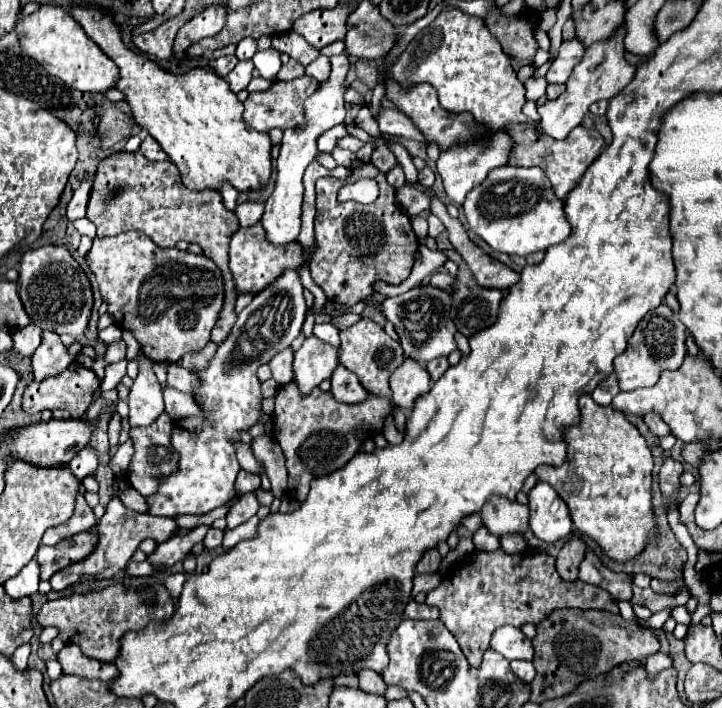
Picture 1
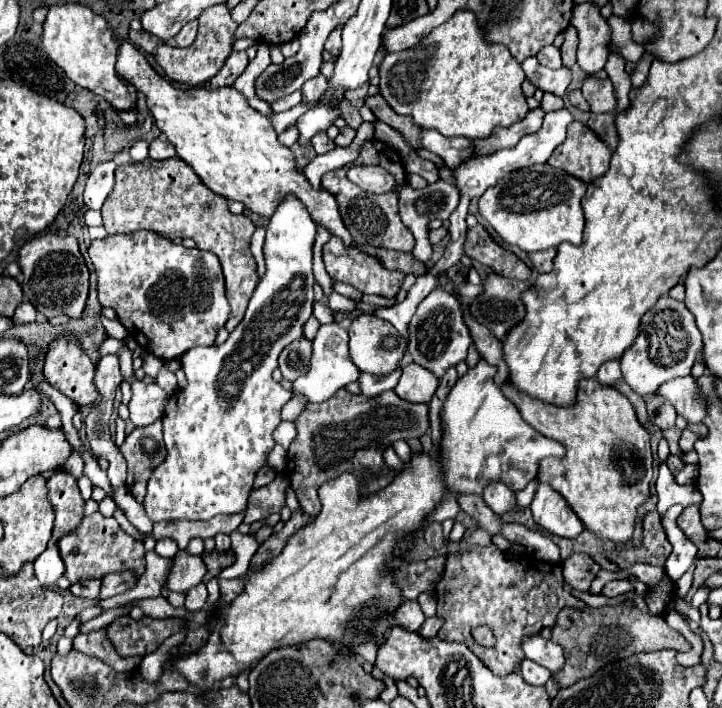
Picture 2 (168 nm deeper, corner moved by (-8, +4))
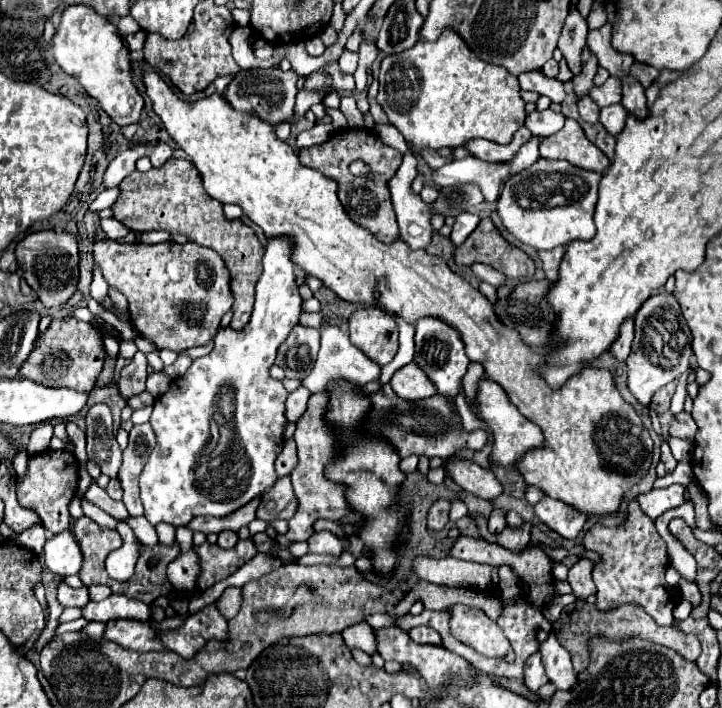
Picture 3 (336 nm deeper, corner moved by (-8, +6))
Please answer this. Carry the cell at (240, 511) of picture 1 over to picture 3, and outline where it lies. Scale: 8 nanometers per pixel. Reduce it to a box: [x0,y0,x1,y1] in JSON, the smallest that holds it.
[258,476,298,522]

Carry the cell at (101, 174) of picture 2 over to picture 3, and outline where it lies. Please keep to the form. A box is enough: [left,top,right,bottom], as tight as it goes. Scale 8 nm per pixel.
[104,144,148,188]

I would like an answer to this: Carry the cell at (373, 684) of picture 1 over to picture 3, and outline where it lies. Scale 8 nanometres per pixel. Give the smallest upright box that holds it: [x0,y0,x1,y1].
[342,622,376,654]

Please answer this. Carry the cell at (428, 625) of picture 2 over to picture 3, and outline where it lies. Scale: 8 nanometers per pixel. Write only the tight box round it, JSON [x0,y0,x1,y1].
[410,626,442,646]

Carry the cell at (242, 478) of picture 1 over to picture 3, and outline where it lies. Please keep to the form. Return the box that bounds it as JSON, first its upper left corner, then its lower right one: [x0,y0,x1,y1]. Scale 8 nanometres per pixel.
[274,437,296,477]

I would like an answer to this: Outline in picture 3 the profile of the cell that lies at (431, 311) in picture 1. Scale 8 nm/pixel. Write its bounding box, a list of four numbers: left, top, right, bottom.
[414,318,470,398]

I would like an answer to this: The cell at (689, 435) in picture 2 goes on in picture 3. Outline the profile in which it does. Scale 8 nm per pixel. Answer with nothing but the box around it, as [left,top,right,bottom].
[670,412,696,438]

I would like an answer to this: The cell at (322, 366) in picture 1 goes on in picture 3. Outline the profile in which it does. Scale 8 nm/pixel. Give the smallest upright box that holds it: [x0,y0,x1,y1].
[302,326,382,392]

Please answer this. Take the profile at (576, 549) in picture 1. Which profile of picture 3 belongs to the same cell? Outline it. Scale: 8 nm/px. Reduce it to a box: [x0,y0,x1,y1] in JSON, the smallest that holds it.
[568,558,597,600]

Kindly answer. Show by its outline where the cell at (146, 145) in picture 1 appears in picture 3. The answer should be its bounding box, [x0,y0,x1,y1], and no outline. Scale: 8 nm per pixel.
[150,144,172,166]

